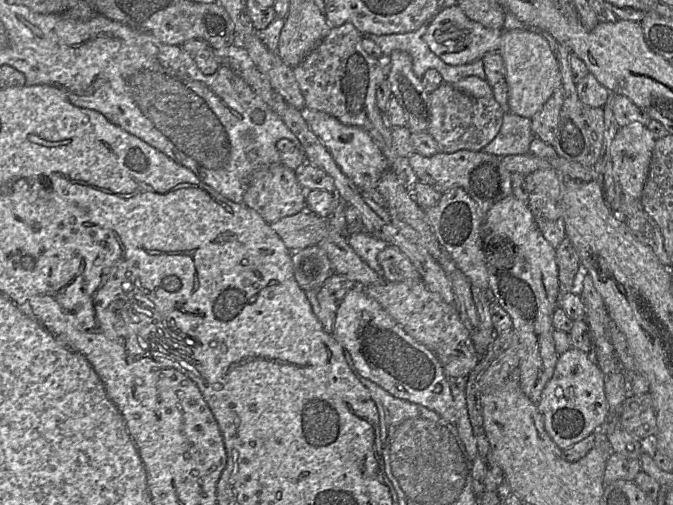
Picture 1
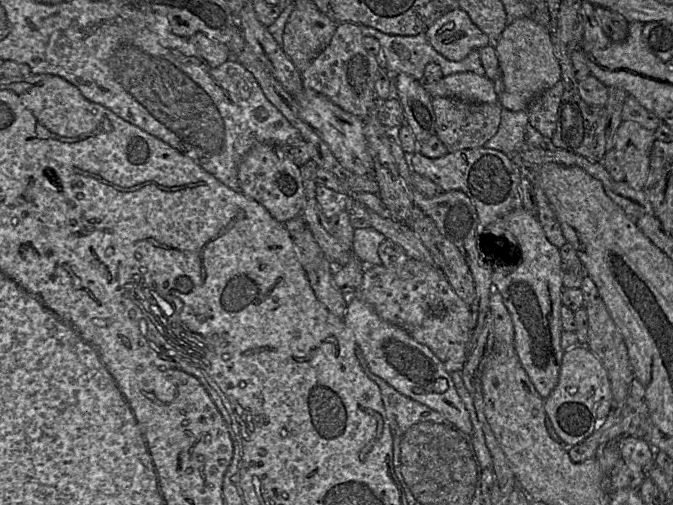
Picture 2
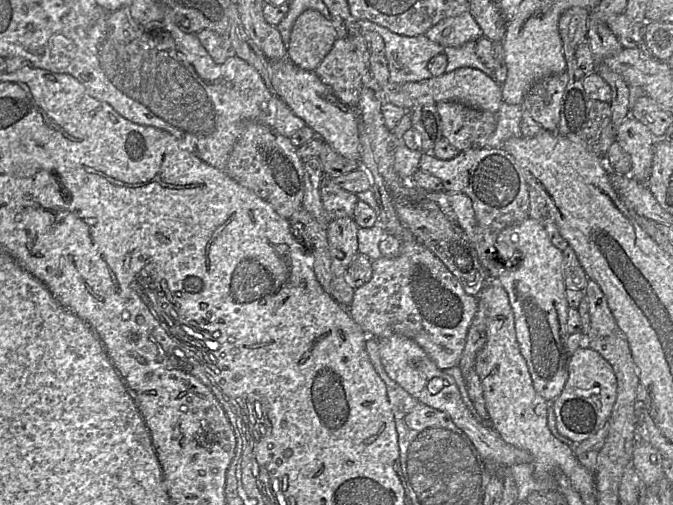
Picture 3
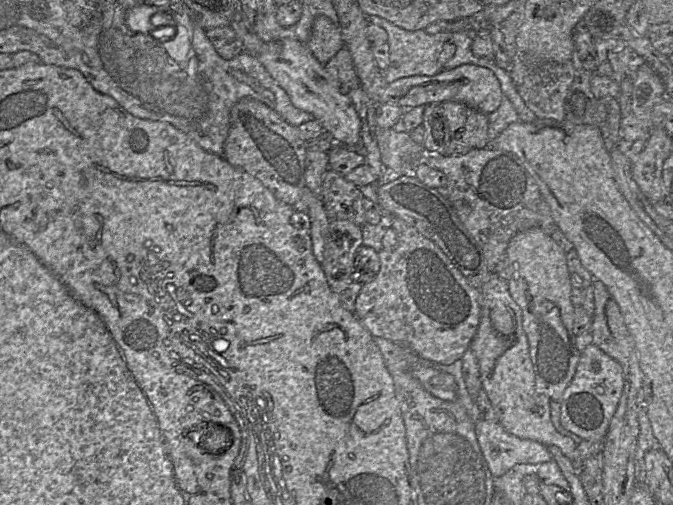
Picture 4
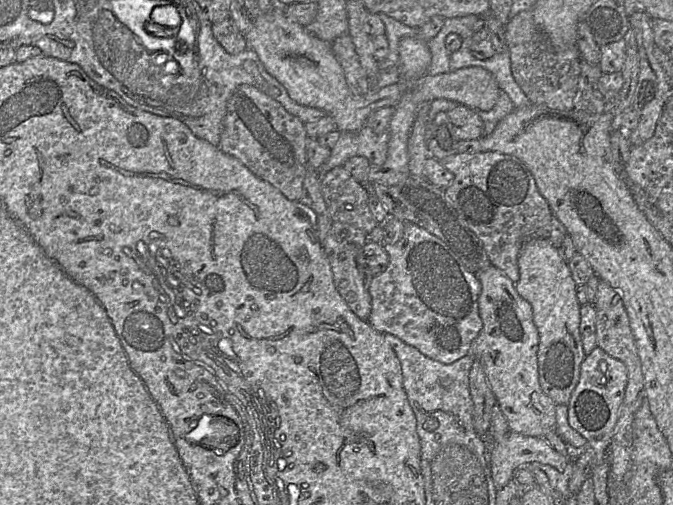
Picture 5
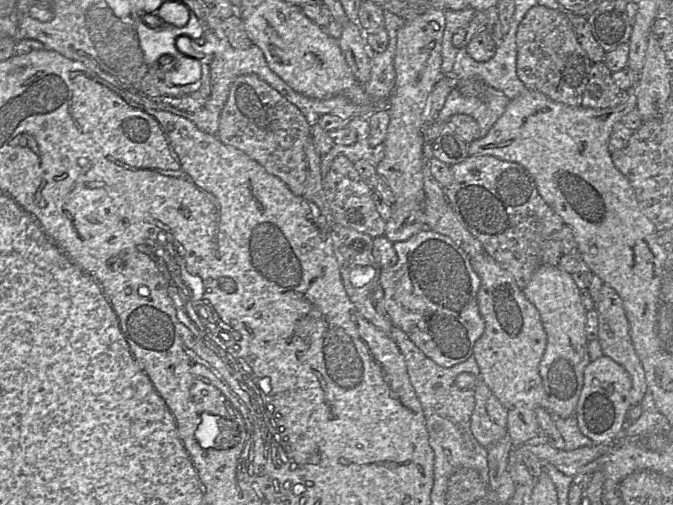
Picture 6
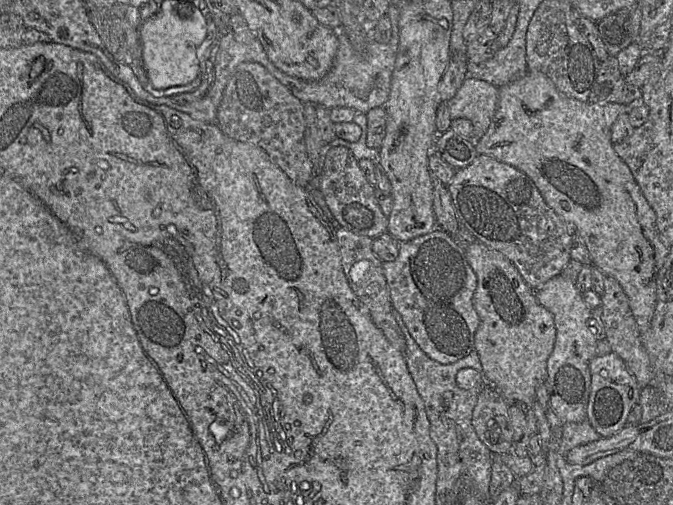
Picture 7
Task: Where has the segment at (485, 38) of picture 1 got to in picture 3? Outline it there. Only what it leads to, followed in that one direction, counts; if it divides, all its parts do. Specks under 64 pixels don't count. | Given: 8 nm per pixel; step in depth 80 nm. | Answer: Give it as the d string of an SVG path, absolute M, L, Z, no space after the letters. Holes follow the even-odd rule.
M470 12L443 19L429 28L427 38L444 47L459 47L469 41L477 41L483 32Z

